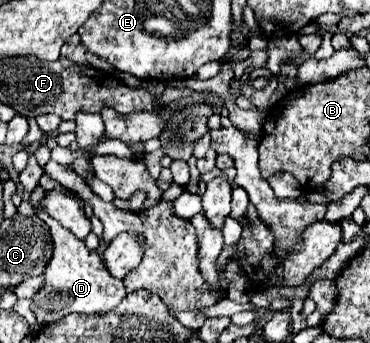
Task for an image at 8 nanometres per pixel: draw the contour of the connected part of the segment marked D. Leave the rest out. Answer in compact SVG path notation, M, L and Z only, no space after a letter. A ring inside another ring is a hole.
M36 188L30 194L30 204L34 206L36 214L48 224L50 234L52 234L52 242L54 242L54 256L48 262L46 270L44 270L44 288L34 294L34 304L32 310L36 314L36 320L40 326L46 326L50 322L56 322L72 312L78 314L104 314L104 312L112 312L112 308L116 308L122 298L126 296L126 288L122 284L122 280L116 280L108 268L104 268L104 260L98 256L98 252L90 252L82 240L76 240L76 236L72 232L68 232L66 228L62 228L56 220L52 220L50 216L46 216L38 206L40 206L40 198L42 198L44 190Z

